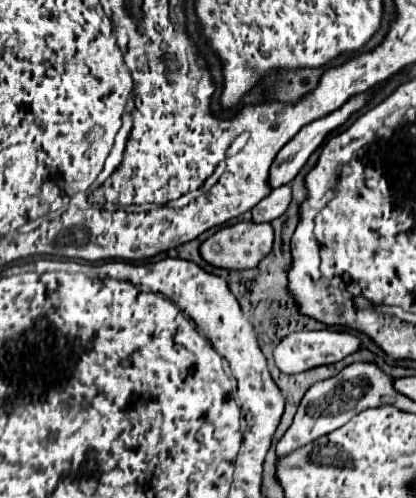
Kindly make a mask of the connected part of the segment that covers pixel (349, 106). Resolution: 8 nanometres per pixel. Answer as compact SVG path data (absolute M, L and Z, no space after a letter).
M384 81L384 83L378 83L378 85L374 85L374 87L370 87L368 91L360 93L360 95L350 97L338 111L332 111L332 113L328 113L328 115L324 115L324 117L320 117L320 119L316 119L316 121L304 125L304 127L302 127L302 129L300 129L300 131L282 147L282 149L280 149L280 153L276 155L276 159L274 159L272 167L270 167L270 185L272 185L272 187L280 187L280 185L290 183L290 181L298 175L298 171L304 167L304 163L308 161L308 157L322 145L322 141L326 139L326 135L328 135L330 131L338 129L340 125L344 125L344 123L348 121L348 117L350 117L354 111L362 109L362 107L364 107L374 95L378 95L384 87L386 87L386 81Z

